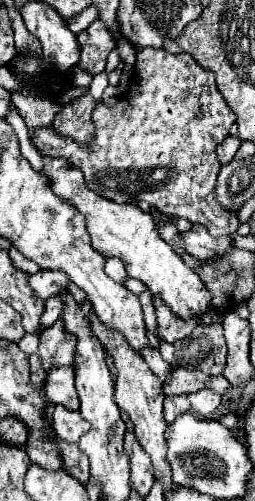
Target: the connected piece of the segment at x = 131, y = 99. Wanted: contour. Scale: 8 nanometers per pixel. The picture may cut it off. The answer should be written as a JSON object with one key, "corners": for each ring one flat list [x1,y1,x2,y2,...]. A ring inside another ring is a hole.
{"corners":[[143,48,137,50,137,64,129,84,129,94,119,98,113,108,105,104,97,104,93,112,95,122,95,142,85,152,85,156,77,156,77,146,69,138,63,138,51,126,39,128,31,142,45,156,63,156,73,166,81,168,85,174,85,182,97,194,119,202,119,204,135,204,149,202,159,212,169,216,187,218,193,224,207,226,211,236,233,234,239,226,237,216,227,208,215,202,215,180,221,170,215,148,229,136,229,128,235,122,235,114,231,114,229,106,223,102,215,86,215,74,211,70,201,68,189,54,171,54,167,50]]}

